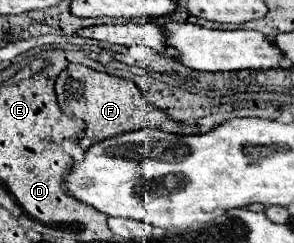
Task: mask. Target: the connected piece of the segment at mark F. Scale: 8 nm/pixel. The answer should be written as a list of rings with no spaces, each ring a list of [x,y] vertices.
[[[70,64],[66,66],[58,80],[56,80],[56,96],[60,102],[60,108],[66,116],[82,118],[86,122],[86,138],[80,140],[80,146],[86,150],[94,142],[134,132],[140,128],[158,128],[174,134],[196,134],[198,128],[194,124],[178,124],[170,120],[164,112],[156,110],[148,100],[144,100],[144,94],[140,88],[126,78],[116,78],[98,70],[92,70],[84,64]]]

